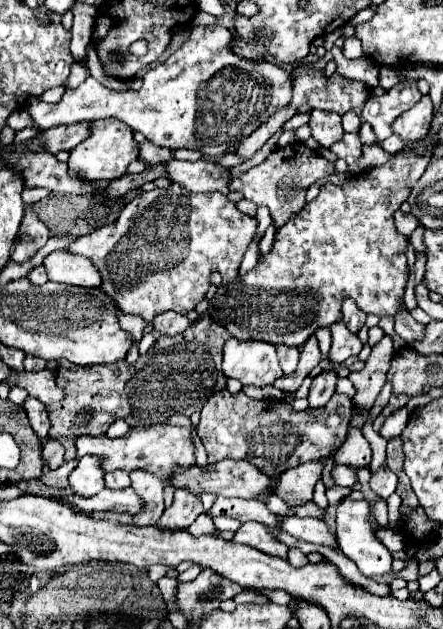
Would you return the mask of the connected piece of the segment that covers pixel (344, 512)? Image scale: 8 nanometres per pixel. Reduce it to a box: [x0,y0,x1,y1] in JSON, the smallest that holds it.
[336,499,392,579]

